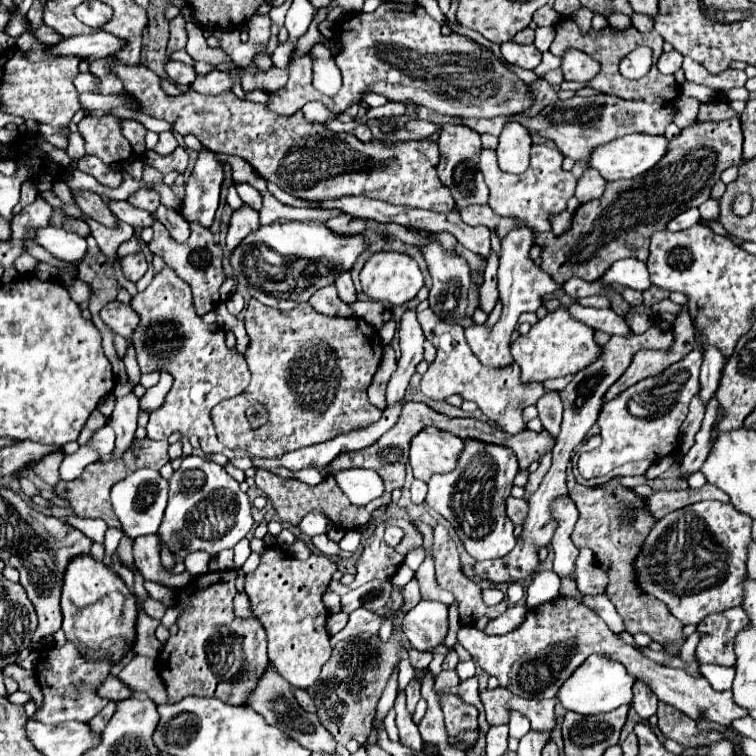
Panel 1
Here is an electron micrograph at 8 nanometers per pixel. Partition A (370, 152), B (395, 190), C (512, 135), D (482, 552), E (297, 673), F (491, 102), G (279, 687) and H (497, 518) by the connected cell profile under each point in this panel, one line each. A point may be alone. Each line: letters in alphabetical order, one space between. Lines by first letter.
A B
C
D H
E
F
G

